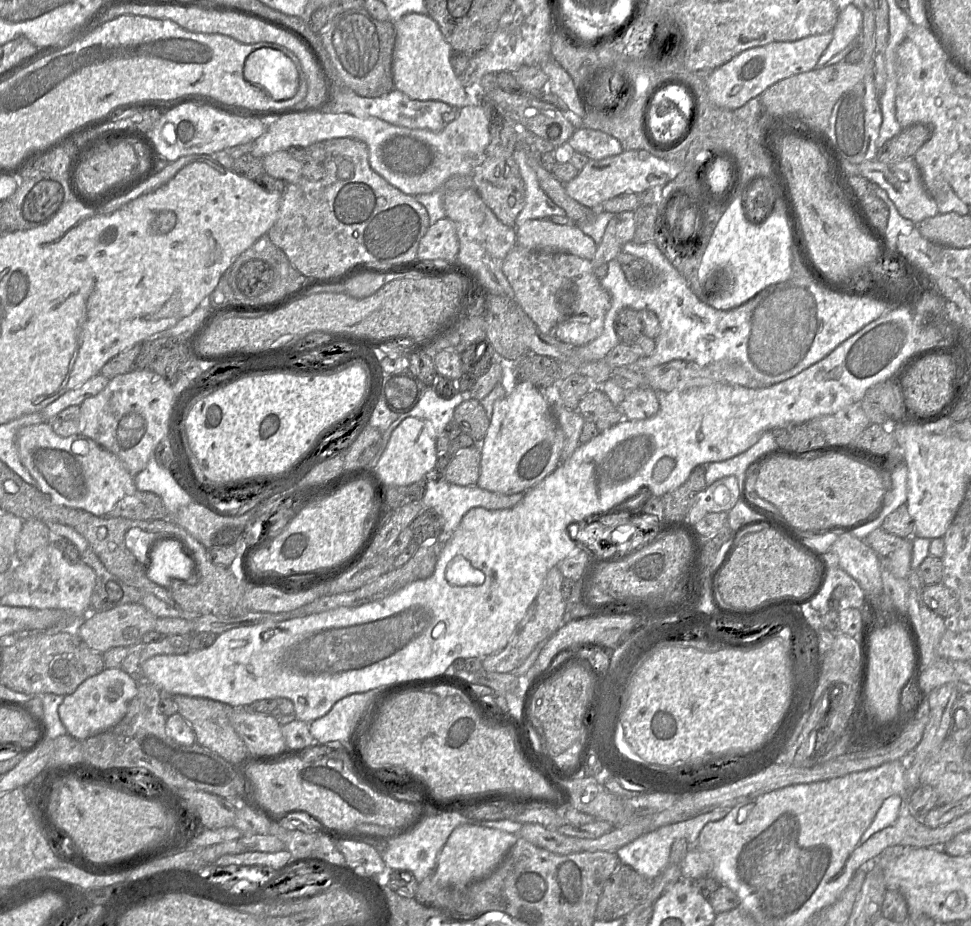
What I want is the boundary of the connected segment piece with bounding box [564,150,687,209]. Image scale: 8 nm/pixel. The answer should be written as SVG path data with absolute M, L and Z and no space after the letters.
M628 150L600 160L589 160L571 181L564 183L567 194L580 204L601 209L603 202L623 193L643 194L654 186L664 186L676 178L687 165L654 156L645 150Z

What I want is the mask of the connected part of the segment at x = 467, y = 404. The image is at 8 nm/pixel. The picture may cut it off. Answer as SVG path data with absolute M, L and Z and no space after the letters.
M466 398L454 411L453 420L461 431L481 442L486 435L490 420L479 400Z

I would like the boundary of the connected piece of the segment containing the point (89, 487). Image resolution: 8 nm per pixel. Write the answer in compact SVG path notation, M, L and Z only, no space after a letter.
M49 422L22 427L16 434L21 463L50 500L66 507L82 509L96 516L108 516L125 496L133 494L134 477L110 451L82 434L57 435Z

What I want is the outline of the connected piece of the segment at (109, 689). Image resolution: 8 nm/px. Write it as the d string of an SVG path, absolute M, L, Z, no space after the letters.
M121 667L105 668L99 674L87 678L72 694L64 696L58 708L60 720L67 734L78 741L84 741L117 725L136 696L138 684L139 681Z

